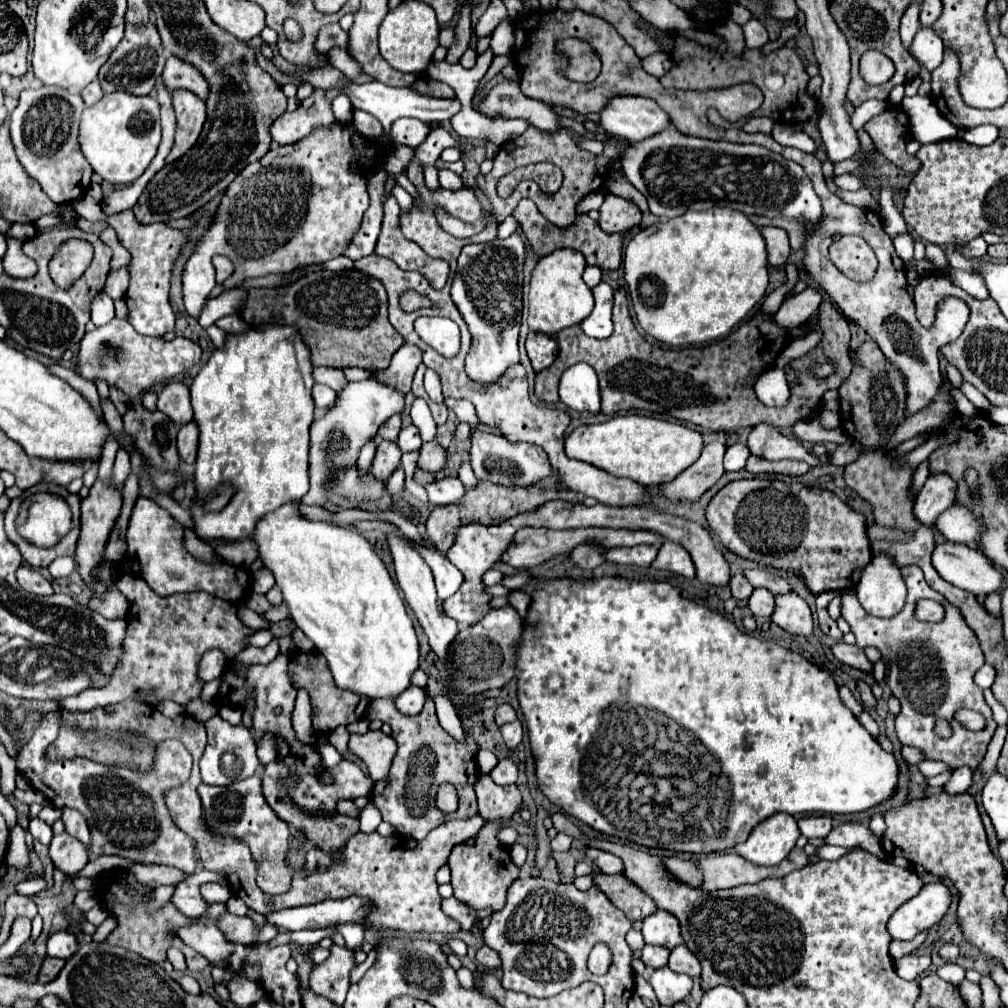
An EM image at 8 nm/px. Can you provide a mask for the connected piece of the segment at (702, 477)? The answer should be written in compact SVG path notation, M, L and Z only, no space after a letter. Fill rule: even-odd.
M712 441L704 447L700 459L690 465L682 475L678 475L674 481L664 483L662 489L670 499L686 499L696 501L706 489L710 489L720 475L724 473L722 457L724 457L726 445Z

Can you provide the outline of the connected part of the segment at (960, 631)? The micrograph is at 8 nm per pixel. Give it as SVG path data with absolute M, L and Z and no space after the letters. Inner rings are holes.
M916 565L902 567L902 577L908 587L908 597L904 609L890 619L870 617L862 605L858 603L852 591L840 591L842 597L842 617L848 621L852 633L856 635L856 645L860 647L876 647L882 653L886 665L886 685L892 689L892 695L900 701L902 711L896 717L896 735L902 745L914 745L924 751L926 759L936 759L948 763L952 769L968 765L976 771L978 763L982 761L986 747L994 729L998 727L992 721L992 711L984 701L980 687L974 683L976 671L984 665L984 655L980 651L978 639L974 631L964 623L960 611L950 605L938 591L934 591L926 581ZM918 599L934 599L938 601L946 615L938 623L922 623L914 617L914 605ZM918 641L918 665L890 665L892 661L902 661L902 647ZM960 709L974 709L984 715L986 727L982 731L970 731L954 719L954 713ZM944 717L950 721L952 737L940 739L934 735L934 719Z

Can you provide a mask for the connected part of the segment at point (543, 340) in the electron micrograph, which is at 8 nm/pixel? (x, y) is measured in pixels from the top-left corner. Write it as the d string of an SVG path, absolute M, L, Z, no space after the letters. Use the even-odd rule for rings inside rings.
M530 331L528 339L526 339L526 351L532 361L534 371L538 373L542 369L548 369L554 363L556 355L558 355L558 343L554 337Z

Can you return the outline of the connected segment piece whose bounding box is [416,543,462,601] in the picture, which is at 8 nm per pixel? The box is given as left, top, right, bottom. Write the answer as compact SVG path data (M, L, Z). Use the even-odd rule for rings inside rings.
M416 543L416 551L424 557L424 561L428 563L428 567L434 573L434 581L436 581L436 589L438 589L438 599L444 601L446 597L454 595L460 585L462 585L462 573L438 551L434 551L428 545L420 545Z

